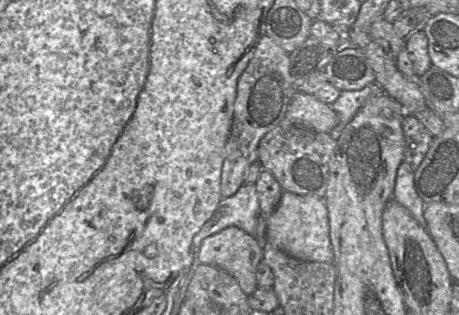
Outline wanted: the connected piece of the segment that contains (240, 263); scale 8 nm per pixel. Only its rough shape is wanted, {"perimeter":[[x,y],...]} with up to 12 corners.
{"perimeter":[[229,226],[202,241],[199,261],[250,295],[263,244]]}

